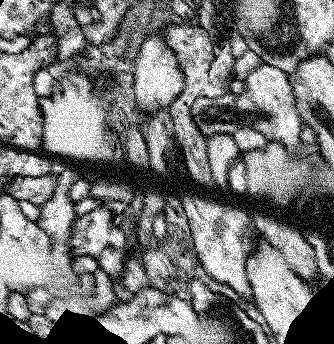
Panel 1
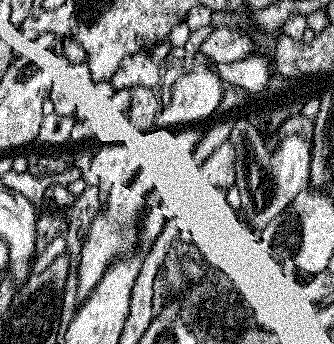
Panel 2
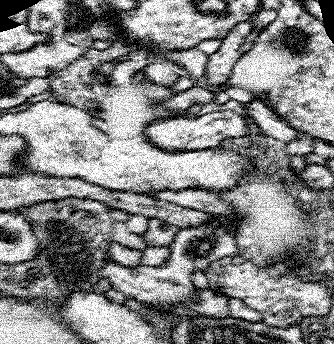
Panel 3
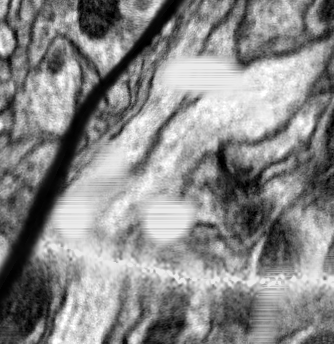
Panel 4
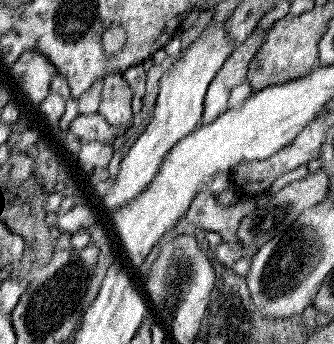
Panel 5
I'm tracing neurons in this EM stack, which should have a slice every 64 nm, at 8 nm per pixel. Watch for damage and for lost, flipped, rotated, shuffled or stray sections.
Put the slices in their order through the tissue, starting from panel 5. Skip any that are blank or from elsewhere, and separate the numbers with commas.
5, 4, 2, 1, 3

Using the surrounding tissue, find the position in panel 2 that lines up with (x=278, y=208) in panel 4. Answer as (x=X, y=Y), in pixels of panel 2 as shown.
(x=295, y=180)

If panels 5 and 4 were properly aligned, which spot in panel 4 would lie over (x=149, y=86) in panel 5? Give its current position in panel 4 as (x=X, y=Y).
(x=145, y=70)

